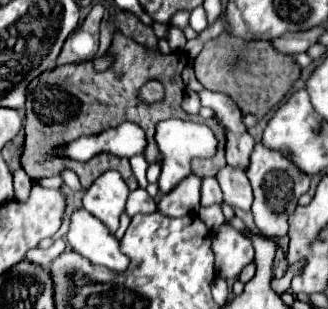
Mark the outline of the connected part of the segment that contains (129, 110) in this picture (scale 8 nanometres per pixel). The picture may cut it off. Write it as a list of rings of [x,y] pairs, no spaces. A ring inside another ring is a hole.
[[[114,36],[110,52],[116,56],[114,68],[96,74],[94,66],[90,62],[84,64],[66,64],[60,68],[54,68],[46,74],[40,74],[36,82],[28,86],[26,92],[26,144],[24,144],[24,154],[22,154],[22,168],[26,174],[34,178],[46,178],[46,176],[56,176],[64,166],[72,168],[80,182],[82,188],[90,188],[90,184],[106,170],[118,170],[128,184],[130,190],[138,188],[138,182],[130,170],[130,164],[126,158],[118,158],[112,154],[98,154],[90,158],[88,162],[78,162],[72,158],[56,158],[52,156],[54,148],[62,148],[80,136],[96,136],[108,128],[116,128],[122,122],[134,122],[146,132],[146,150],[144,158],[148,164],[158,160],[158,150],[154,142],[154,128],[160,120],[168,118],[180,118],[180,120],[192,120],[192,122],[204,122],[208,124],[214,134],[218,136],[220,144],[226,144],[226,128],[214,118],[214,120],[204,120],[202,116],[186,114],[182,110],[182,100],[184,100],[184,84],[182,84],[182,70],[176,68],[176,64],[166,64],[166,56],[150,56],[152,52],[146,52],[144,46],[134,42],[132,38],[126,36]],[[158,80],[164,86],[164,98],[152,104],[146,104],[140,100],[138,92],[140,88],[150,82]]]

